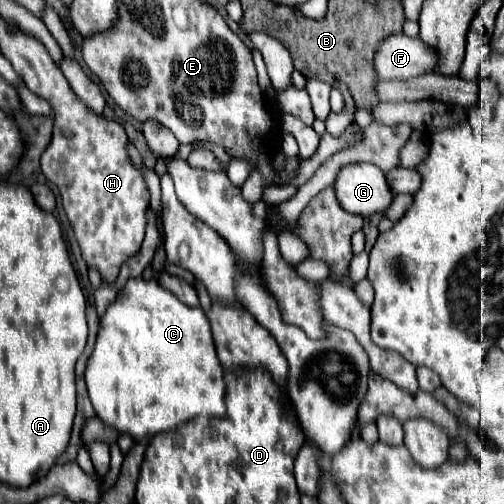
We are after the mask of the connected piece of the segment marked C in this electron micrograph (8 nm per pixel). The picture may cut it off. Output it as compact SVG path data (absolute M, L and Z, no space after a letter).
M129 279L123 293L125 297L119 297L107 307L97 333L95 351L85 369L89 399L99 419L141 443L143 439L153 439L157 433L187 423L187 419L195 419L207 409L225 409L225 371L219 363L205 311L201 307L187 307L167 289L159 287L155 279Z

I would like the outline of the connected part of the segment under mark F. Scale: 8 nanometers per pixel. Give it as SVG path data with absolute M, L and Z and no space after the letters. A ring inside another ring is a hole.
M405 33L389 35L375 53L373 65L379 79L407 81L417 75L431 73L437 63L433 49L429 49L419 39L407 37Z

